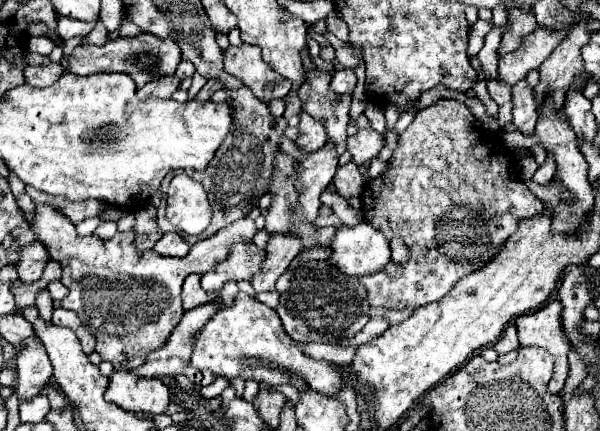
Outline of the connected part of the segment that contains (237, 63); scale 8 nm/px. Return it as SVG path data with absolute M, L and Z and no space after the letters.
M252 44L228 46L228 50L224 52L224 70L242 80L242 84L248 86L258 100L268 104L270 100L284 98L290 92L292 84L278 76L262 60L260 52L260 46Z

